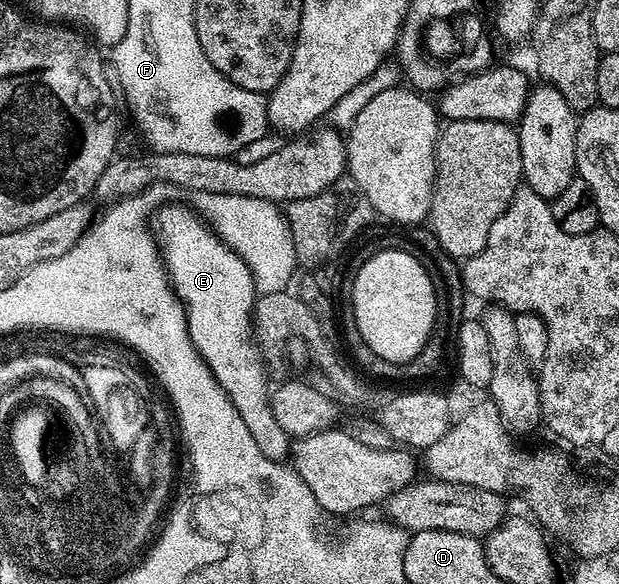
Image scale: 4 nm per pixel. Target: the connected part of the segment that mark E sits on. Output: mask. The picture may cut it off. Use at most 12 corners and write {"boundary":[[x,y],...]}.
{"boundary":[[197,210],[152,234],[192,345],[269,462],[292,439],[270,408],[256,284]]}

